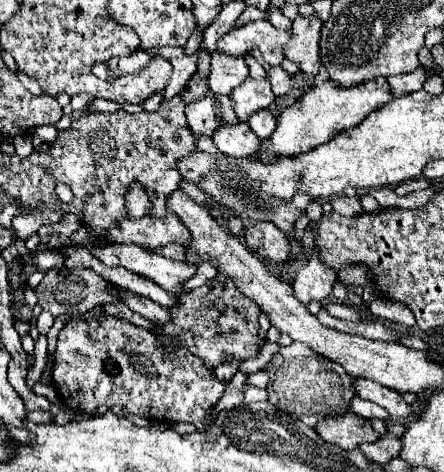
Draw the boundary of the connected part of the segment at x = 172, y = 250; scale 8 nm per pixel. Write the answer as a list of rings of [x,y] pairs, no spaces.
[[[171,243],[171,245],[165,245],[165,247],[159,247],[155,249],[159,255],[165,255],[165,257],[173,257],[177,261],[185,261],[185,247],[179,245],[179,243]]]

